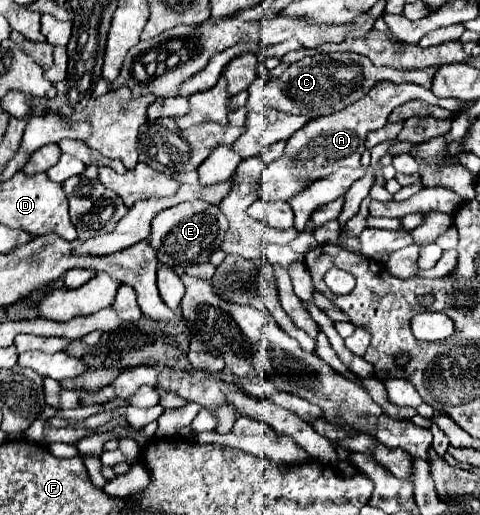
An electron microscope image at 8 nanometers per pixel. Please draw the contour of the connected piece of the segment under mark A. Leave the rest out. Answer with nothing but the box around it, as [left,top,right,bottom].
[260,80,464,200]

